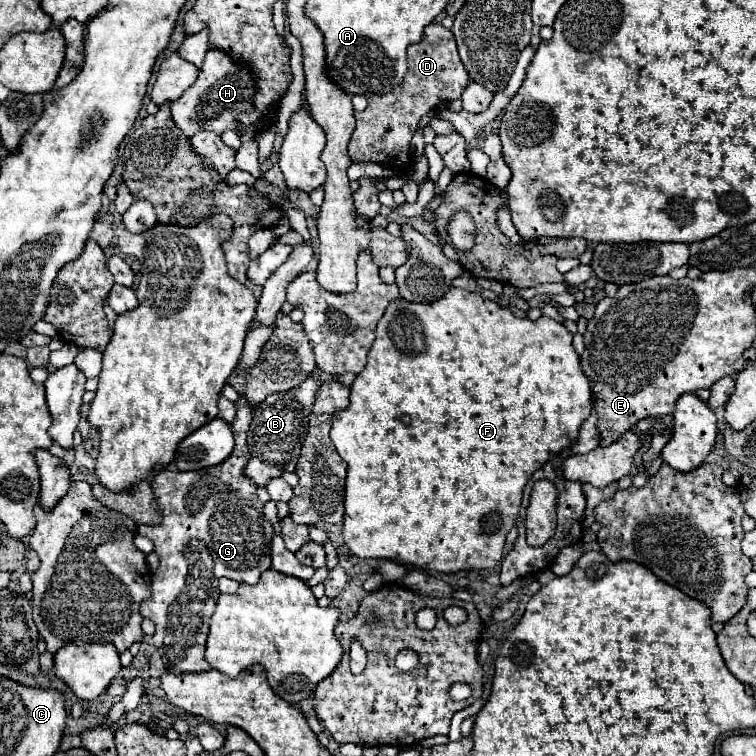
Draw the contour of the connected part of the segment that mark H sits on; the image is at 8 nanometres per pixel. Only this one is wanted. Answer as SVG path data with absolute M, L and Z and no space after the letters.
M209 50L205 54L205 62L199 70L199 78L191 88L181 94L171 104L171 116L175 124L191 138L199 130L211 130L215 134L223 134L225 130L239 128L239 114L251 112L255 108L253 96L257 90L257 78L249 64L235 62L225 50Z

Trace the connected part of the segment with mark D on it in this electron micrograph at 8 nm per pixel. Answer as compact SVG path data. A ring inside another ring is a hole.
M431 22L423 32L421 42L407 48L407 74L403 82L387 94L365 94L369 102L367 108L363 112L355 112L357 128L349 142L351 160L359 164L375 162L395 172L411 170L415 160L411 138L417 132L421 118L437 106L457 100L463 86L467 86L467 80L469 76L457 54L453 32L437 22Z

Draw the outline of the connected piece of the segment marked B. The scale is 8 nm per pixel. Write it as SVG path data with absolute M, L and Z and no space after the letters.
M313 370L307 376L307 380L301 382L297 388L289 392L271 394L253 408L253 420L251 420L249 436L247 436L251 458L245 472L257 486L265 486L267 480L281 476L283 472L295 470L303 438L307 434L307 414L311 412L315 392L325 380L327 380L327 374L323 374L321 370Z

